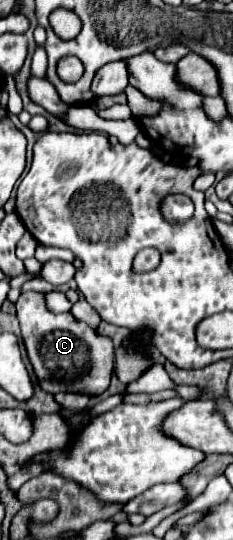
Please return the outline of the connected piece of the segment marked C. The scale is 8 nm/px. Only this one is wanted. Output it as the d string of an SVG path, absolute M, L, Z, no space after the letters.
M22 292L16 300L16 314L34 374L46 392L100 394L108 388L114 370L110 338L100 336L88 324L76 320L70 312L52 314L44 304L42 292Z

